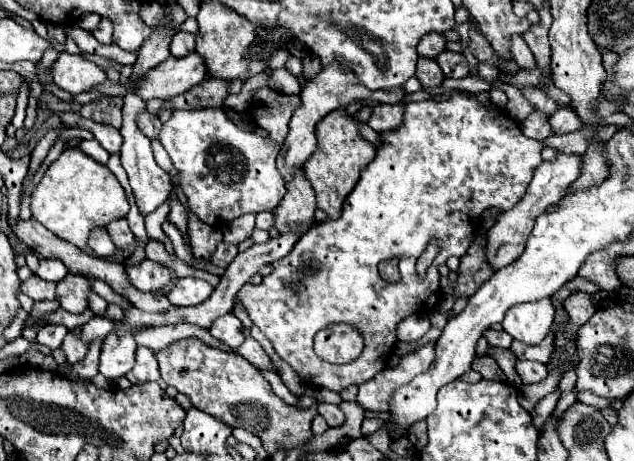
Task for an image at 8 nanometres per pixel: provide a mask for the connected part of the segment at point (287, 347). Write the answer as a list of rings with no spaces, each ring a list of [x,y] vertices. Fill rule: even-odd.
[[[456,93],[448,101],[426,99],[406,103],[402,127],[380,135],[382,145],[378,147],[374,161],[362,169],[360,181],[342,207],[342,217],[336,221],[328,219],[322,225],[306,231],[306,235],[302,235],[302,239],[284,259],[272,263],[272,273],[264,277],[260,285],[246,283],[238,291],[238,301],[246,307],[254,325],[270,339],[274,351],[298,373],[304,383],[336,393],[348,385],[360,385],[386,367],[386,357],[392,353],[396,343],[396,325],[412,313],[424,313],[428,309],[430,315],[438,307],[438,265],[446,263],[446,259],[452,255],[462,257],[466,253],[470,239],[478,229],[480,215],[490,207],[504,207],[502,211],[508,211],[524,197],[534,169],[542,163],[542,147],[560,147],[560,151],[566,153],[584,153],[590,143],[608,143],[618,129],[618,125],[582,127],[580,131],[568,135],[552,135],[546,141],[536,141],[526,137],[516,121],[504,113],[496,115],[488,111],[472,95]],[[432,235],[442,241],[442,251],[428,267],[426,275],[420,277],[416,271],[416,259],[422,255]],[[392,257],[400,257],[400,281],[396,283],[384,281],[378,273],[378,263]],[[334,323],[352,325],[364,335],[364,351],[348,365],[330,365],[312,349],[314,335],[322,331],[322,327],[330,327]]]

